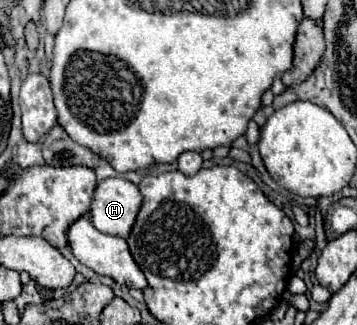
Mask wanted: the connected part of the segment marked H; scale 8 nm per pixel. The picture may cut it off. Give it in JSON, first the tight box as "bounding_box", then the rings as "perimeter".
{"bounding_box":[91,178,141,238],"perimeter":[[[107,178],[97,184],[91,202],[91,222],[97,230],[127,238],[141,208],[139,188],[123,178]]]}

